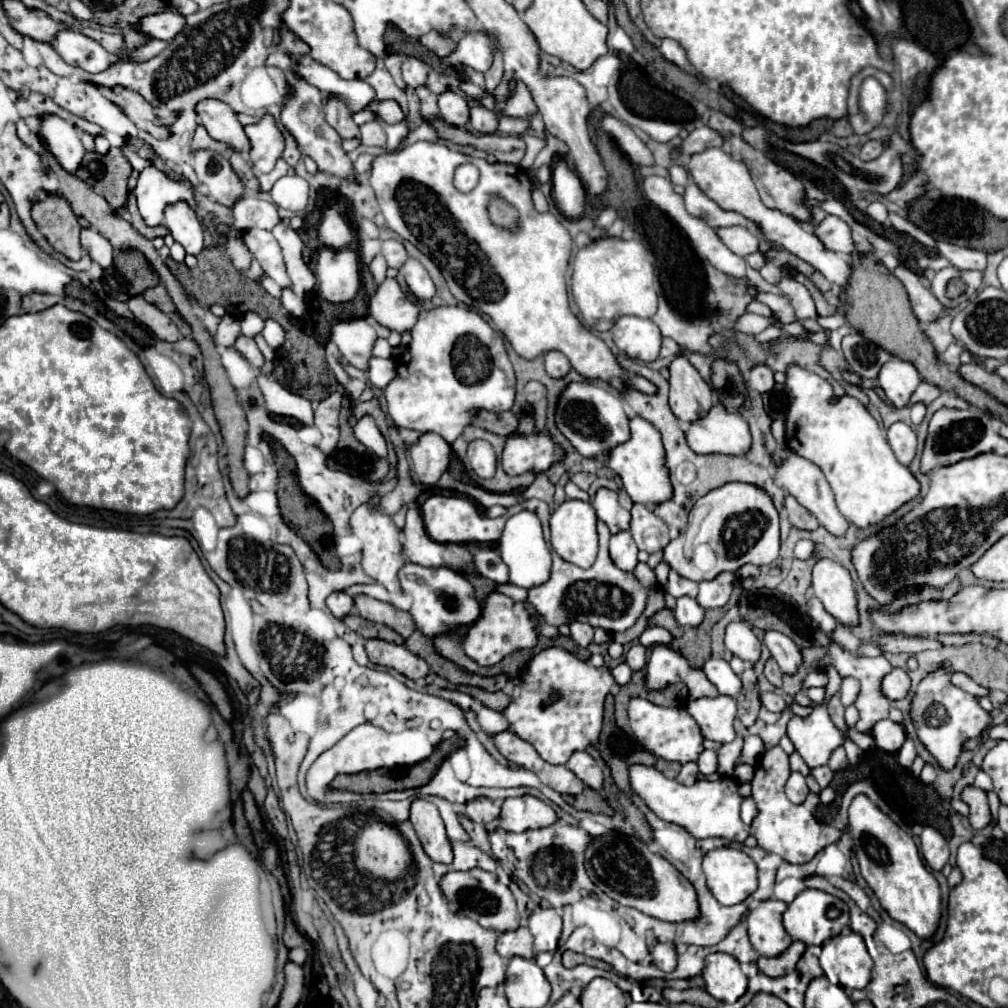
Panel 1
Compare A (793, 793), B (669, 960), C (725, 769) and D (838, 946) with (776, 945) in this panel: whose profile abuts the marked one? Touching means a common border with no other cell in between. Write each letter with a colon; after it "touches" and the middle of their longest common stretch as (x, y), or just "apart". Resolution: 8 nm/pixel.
A: apart
B: apart
C: apart
D: apart

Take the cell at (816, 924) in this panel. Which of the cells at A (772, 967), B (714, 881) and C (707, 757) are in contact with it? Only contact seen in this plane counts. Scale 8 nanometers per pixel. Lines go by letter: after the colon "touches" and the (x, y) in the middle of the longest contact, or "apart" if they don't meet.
A: touches (800, 941)
B: apart
C: apart

